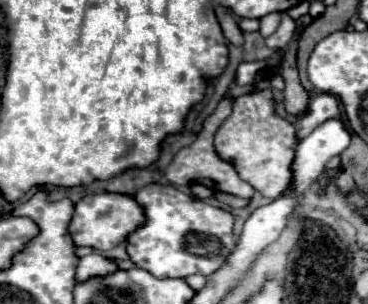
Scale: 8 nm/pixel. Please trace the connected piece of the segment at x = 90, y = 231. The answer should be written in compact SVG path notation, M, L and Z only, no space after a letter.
M106 192L106 194L90 194L74 204L74 214L68 224L68 232L76 248L88 246L96 250L112 250L120 242L124 242L134 230L146 224L146 214L142 206L134 200L132 194Z

